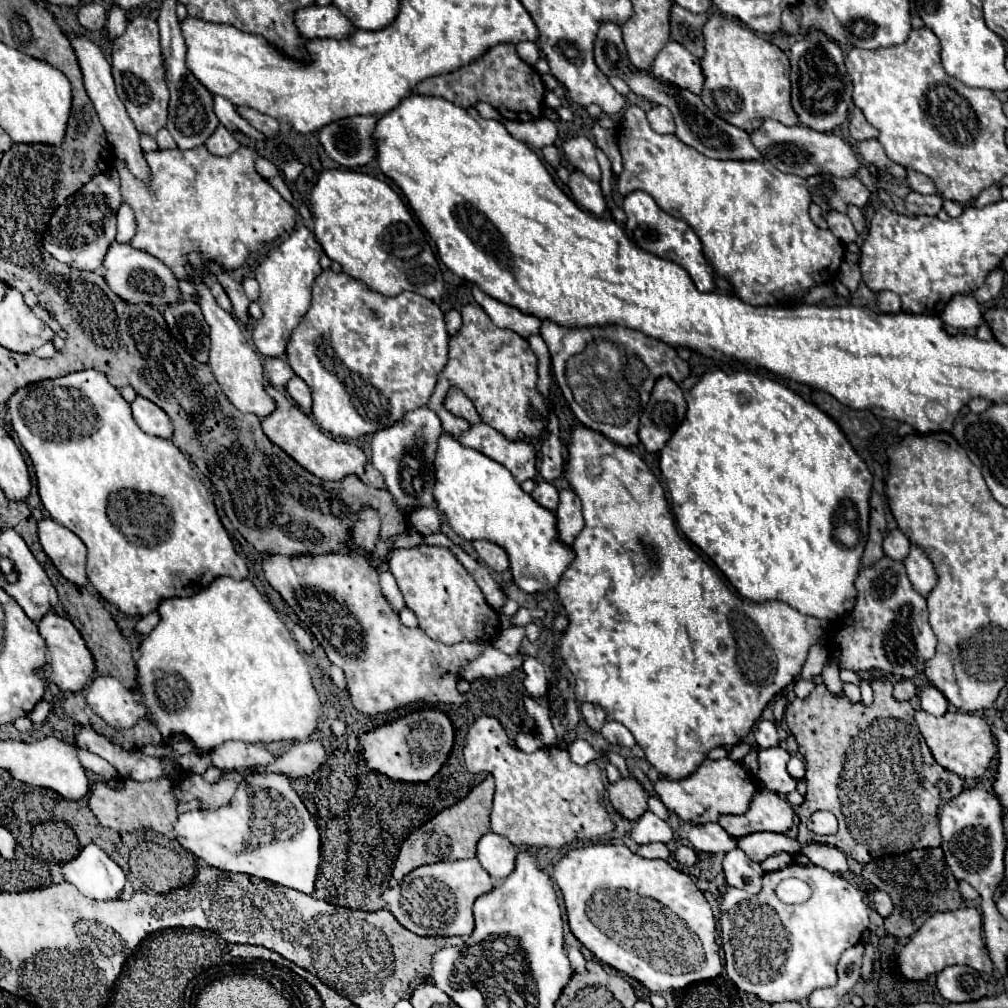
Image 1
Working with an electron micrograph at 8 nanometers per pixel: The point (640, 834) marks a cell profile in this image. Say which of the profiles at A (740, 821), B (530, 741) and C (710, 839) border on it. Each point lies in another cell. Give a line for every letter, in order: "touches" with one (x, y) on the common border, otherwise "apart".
A: apart
B: apart
C: apart

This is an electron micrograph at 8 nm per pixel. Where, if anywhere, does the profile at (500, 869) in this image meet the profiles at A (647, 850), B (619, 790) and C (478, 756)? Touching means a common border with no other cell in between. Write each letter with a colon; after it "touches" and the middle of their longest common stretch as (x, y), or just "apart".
A: apart
B: apart
C: touches (505, 838)

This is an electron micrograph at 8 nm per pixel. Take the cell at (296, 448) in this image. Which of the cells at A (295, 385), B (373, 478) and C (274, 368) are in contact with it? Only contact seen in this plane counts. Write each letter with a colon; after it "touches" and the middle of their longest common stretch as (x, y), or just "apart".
A: touches (296, 403)
B: touches (363, 469)
C: touches (274, 387)

